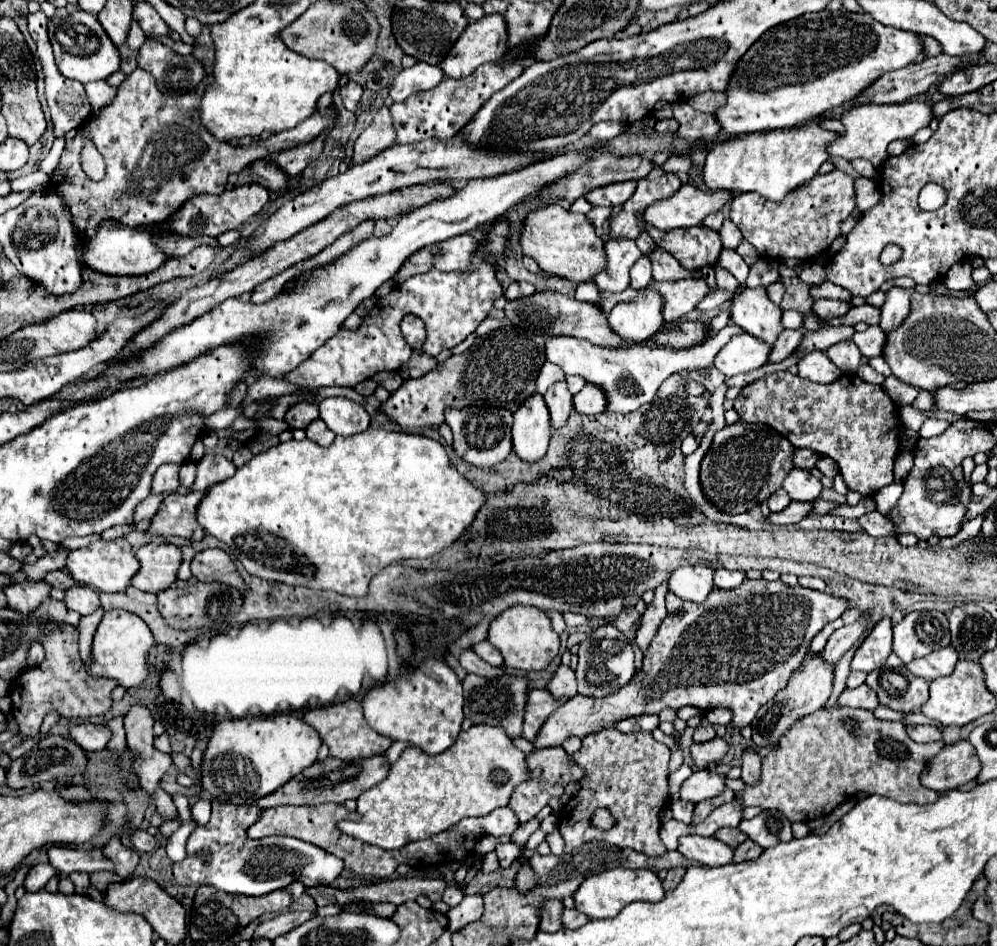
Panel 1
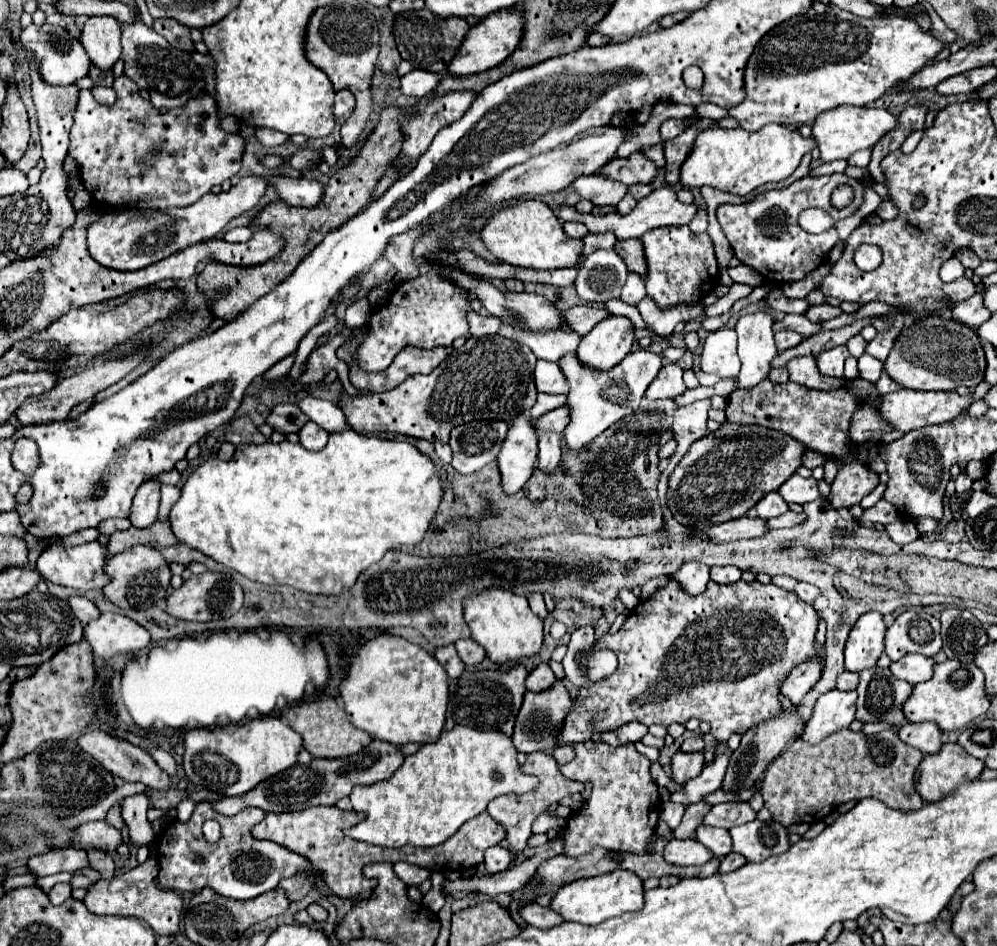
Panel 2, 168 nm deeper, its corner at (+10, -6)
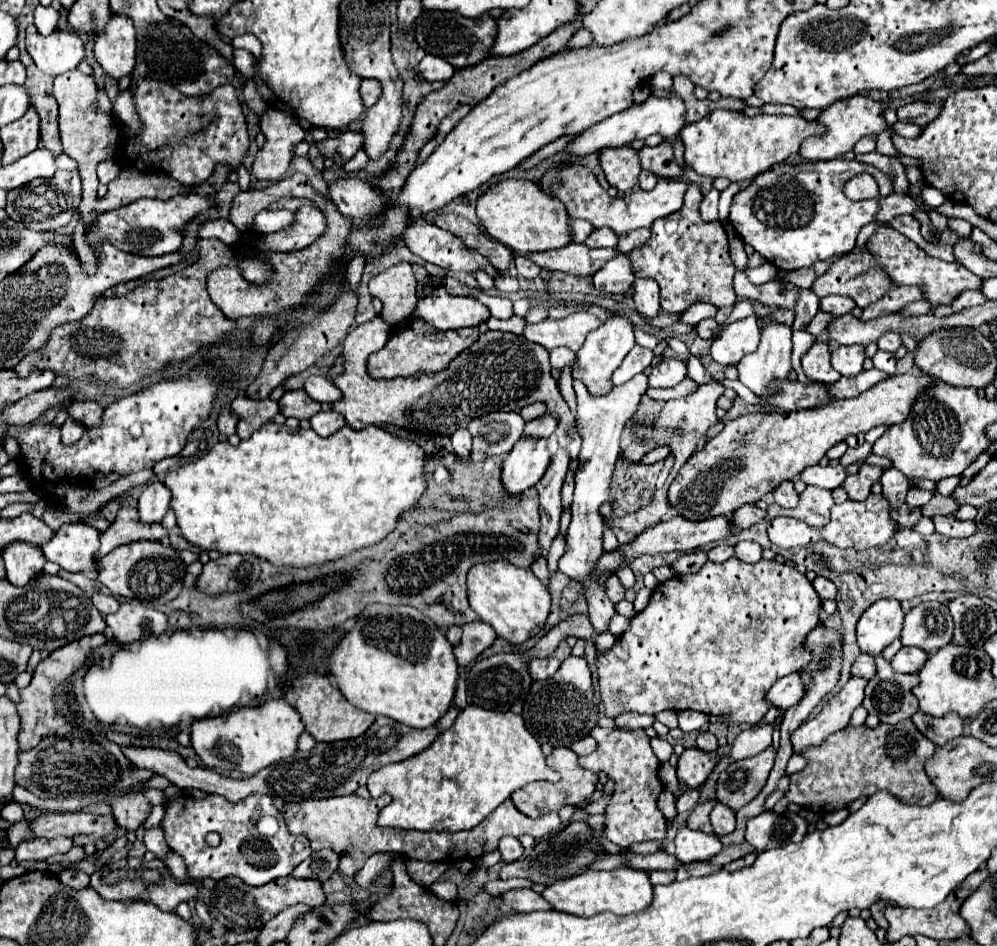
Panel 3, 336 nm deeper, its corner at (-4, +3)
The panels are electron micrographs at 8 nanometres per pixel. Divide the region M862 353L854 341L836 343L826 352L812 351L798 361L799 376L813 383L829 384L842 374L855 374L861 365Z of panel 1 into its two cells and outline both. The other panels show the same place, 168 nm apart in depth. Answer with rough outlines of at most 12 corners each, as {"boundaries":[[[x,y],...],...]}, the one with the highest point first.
{"boundaries":[[[851,339],[825,353],[843,374],[855,374],[862,353]],[[822,351],[804,355],[799,376],[829,384],[843,374]]]}

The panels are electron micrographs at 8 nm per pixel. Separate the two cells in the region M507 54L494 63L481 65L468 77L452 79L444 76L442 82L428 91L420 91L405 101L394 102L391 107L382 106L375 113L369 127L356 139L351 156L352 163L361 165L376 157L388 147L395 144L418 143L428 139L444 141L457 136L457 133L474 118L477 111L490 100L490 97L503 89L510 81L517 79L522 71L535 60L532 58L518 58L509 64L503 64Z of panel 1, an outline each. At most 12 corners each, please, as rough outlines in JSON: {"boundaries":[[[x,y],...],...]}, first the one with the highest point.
{"boundaries":[[[507,54],[389,108],[397,144],[457,136],[535,62]],[[382,106],[356,139],[361,165],[397,144],[390,108]]]}

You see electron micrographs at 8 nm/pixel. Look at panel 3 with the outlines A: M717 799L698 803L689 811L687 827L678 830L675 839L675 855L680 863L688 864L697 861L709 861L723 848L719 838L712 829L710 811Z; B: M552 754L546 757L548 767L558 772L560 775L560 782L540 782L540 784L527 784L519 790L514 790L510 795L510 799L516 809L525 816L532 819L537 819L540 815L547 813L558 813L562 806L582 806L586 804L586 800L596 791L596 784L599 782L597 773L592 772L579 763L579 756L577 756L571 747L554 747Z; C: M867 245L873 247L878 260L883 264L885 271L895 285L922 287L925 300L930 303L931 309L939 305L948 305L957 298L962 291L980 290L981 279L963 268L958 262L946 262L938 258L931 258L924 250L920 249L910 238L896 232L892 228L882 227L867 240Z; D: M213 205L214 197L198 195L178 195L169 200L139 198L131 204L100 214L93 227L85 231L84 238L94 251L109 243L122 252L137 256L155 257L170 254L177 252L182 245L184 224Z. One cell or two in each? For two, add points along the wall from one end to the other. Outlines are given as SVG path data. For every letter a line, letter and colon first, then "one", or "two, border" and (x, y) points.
A: two, border (687, 827), (701, 831), (714, 834)
B: one
C: one
D: one

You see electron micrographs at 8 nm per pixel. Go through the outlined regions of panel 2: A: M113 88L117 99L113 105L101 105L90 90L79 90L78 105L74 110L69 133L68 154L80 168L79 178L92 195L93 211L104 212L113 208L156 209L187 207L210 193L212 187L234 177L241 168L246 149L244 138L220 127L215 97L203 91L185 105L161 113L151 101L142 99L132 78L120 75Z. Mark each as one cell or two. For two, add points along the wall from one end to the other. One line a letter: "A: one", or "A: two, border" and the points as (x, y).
A: one

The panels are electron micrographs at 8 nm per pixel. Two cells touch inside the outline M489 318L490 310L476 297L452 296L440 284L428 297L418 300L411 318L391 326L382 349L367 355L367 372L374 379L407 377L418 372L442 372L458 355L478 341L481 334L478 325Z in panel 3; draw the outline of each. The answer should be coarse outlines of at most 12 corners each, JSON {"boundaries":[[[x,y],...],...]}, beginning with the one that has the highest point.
{"boundaries":[[[439,285],[411,318],[437,330],[478,327],[490,310]],[[391,326],[367,355],[374,379],[442,372],[478,341],[478,327]]]}

